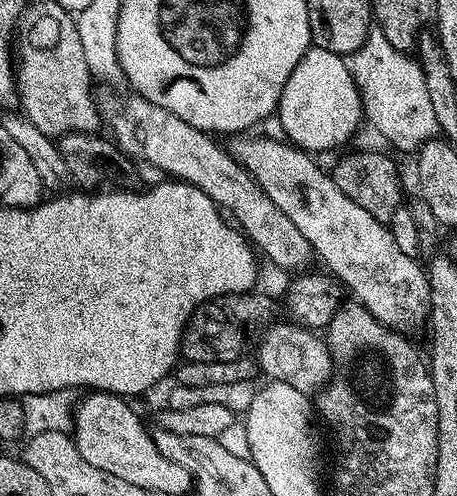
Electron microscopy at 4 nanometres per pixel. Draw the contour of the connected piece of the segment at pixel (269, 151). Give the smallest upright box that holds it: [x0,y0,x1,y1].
[228,135,430,335]

